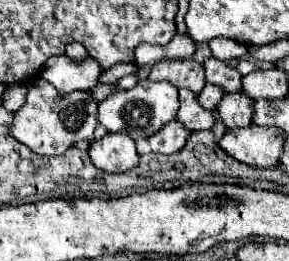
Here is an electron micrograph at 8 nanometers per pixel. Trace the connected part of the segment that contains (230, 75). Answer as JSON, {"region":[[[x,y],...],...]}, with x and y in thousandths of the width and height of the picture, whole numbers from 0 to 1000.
{"region":[[[737,215],[723,230],[709,230],[709,307],[765,330],[785,360],[792,352],[827,352],[834,330],[841,330],[834,276],[820,261],[785,253],[779,238],[765,238]]]}

